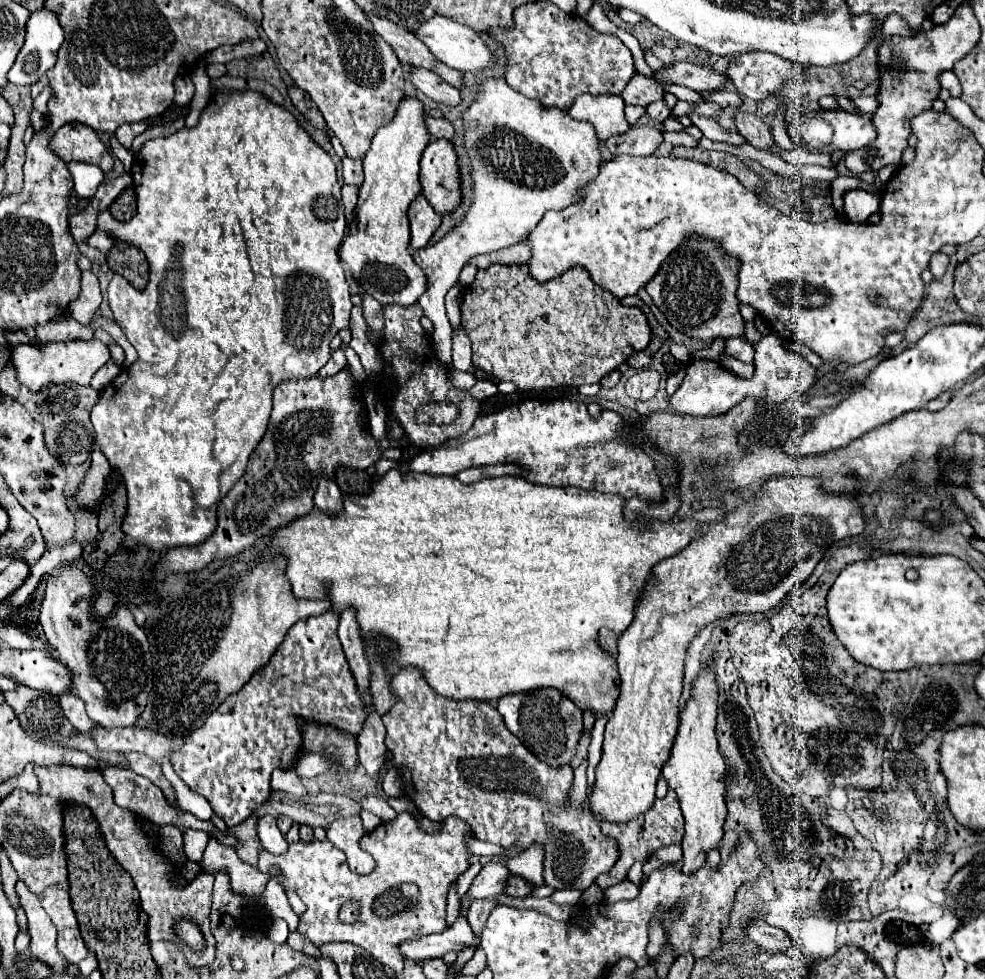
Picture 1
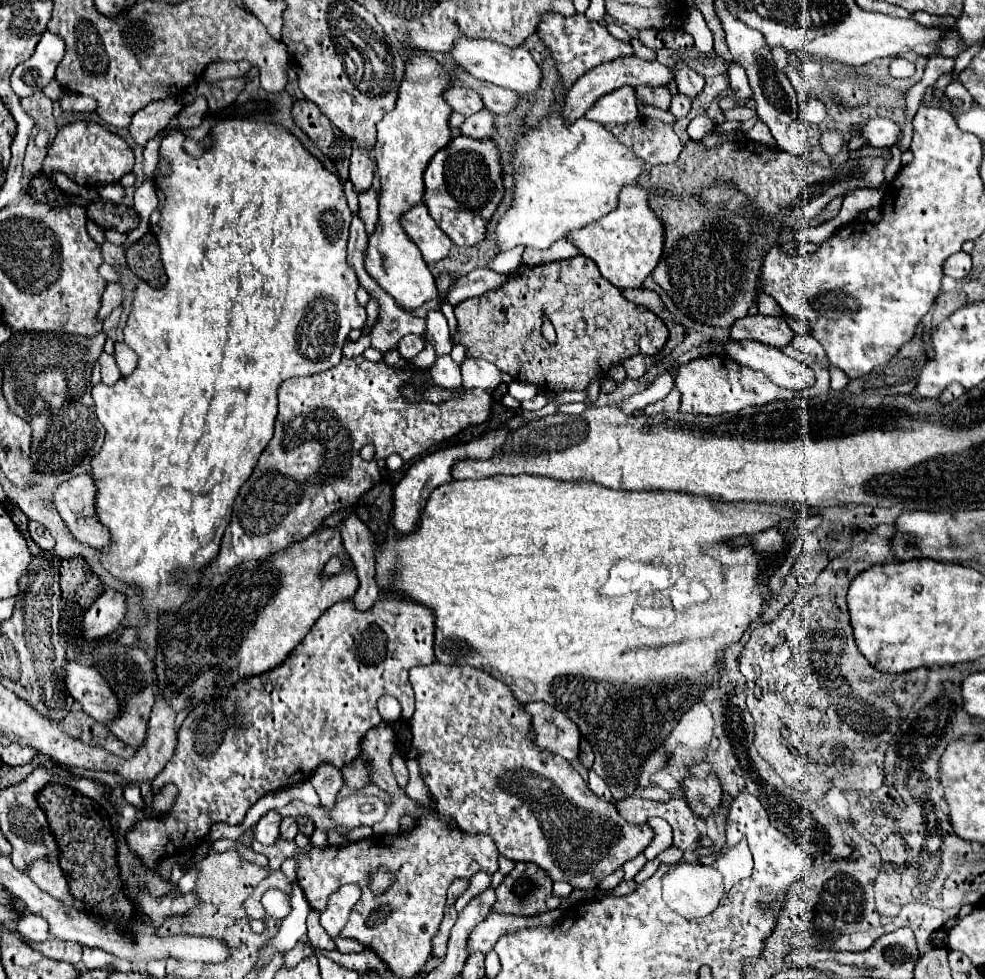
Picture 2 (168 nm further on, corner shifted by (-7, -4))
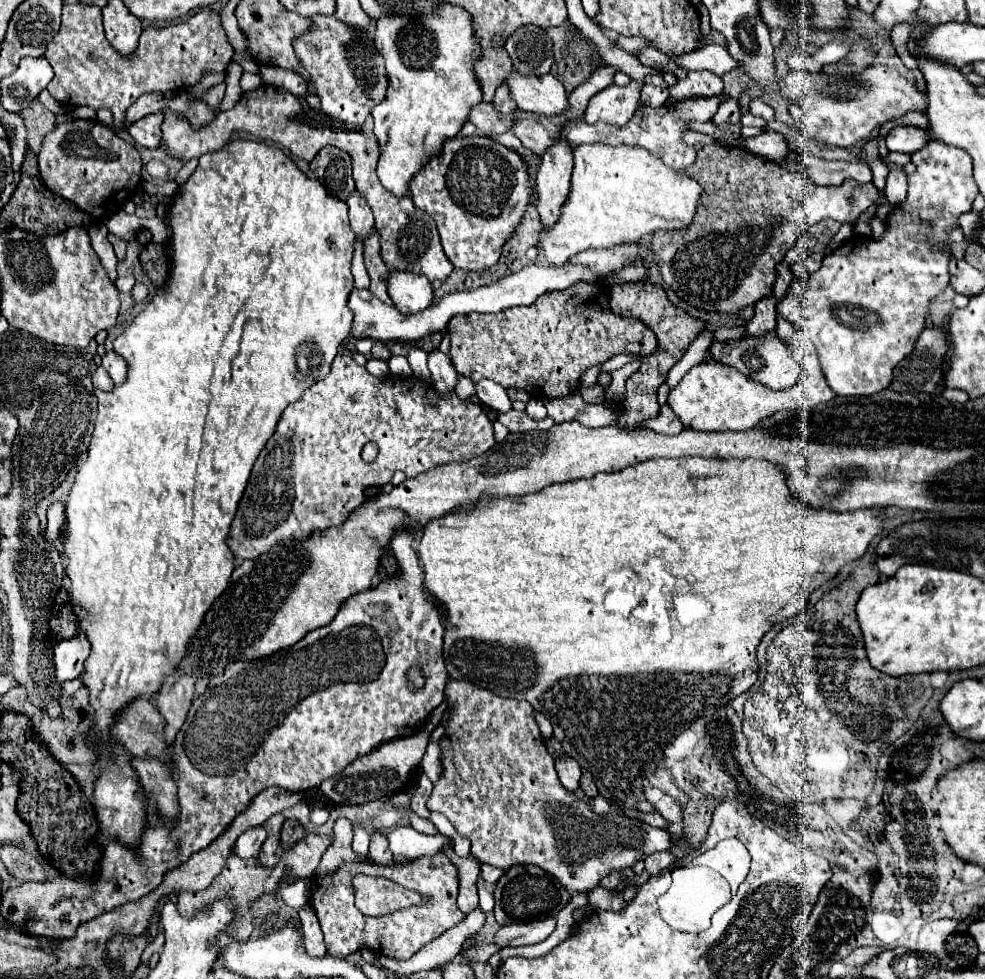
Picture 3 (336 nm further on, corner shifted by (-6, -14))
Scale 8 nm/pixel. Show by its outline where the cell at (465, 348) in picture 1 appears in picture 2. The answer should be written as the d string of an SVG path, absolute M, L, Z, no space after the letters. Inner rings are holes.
M466 359L462 365L462 379L466 389L496 389L502 381L502 373L496 365L480 359Z

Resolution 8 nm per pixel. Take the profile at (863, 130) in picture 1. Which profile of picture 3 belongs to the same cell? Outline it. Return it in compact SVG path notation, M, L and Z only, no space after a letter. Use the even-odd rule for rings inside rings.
M895 127L887 137L887 149L899 153L915 153L919 151L929 139L929 133L919 127Z

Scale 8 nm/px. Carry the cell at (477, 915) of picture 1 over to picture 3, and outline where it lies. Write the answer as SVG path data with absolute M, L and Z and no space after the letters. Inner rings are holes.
M517 865L505 871L505 875L495 885L495 921L499 925L509 923L529 923L535 919L555 917L567 903L569 893L567 889L553 877L549 877L545 871L541 871L535 865Z

